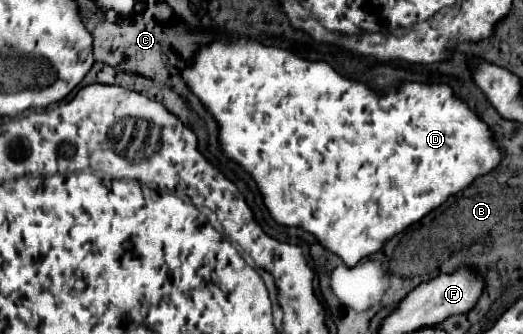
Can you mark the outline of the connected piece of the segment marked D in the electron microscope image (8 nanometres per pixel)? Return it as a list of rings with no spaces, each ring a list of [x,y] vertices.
[[[239,37],[235,41],[217,39],[217,41],[211,41],[209,45],[201,45],[197,49],[197,53],[193,55],[191,67],[185,67],[181,71],[181,77],[183,77],[185,85],[201,99],[205,109],[217,121],[219,147],[221,147],[223,155],[229,157],[231,161],[235,161],[237,165],[241,165],[255,179],[271,217],[279,225],[301,227],[303,231],[315,235],[317,241],[321,241],[321,245],[329,253],[341,257],[345,261],[345,265],[349,265],[349,267],[353,267],[361,259],[377,253],[383,243],[393,239],[393,235],[401,233],[411,223],[417,223],[419,219],[429,215],[433,209],[437,209],[441,203],[445,203],[449,199],[449,195],[459,193],[459,189],[465,189],[477,177],[491,173],[505,157],[503,147],[497,143],[497,139],[493,135],[493,129],[467,105],[467,101],[455,97],[453,89],[443,83],[427,85],[427,83],[415,83],[415,81],[401,81],[393,91],[379,93],[361,81],[343,77],[325,61],[307,61],[287,49],[267,47],[267,45],[261,45],[259,41],[247,39],[247,37]]]

